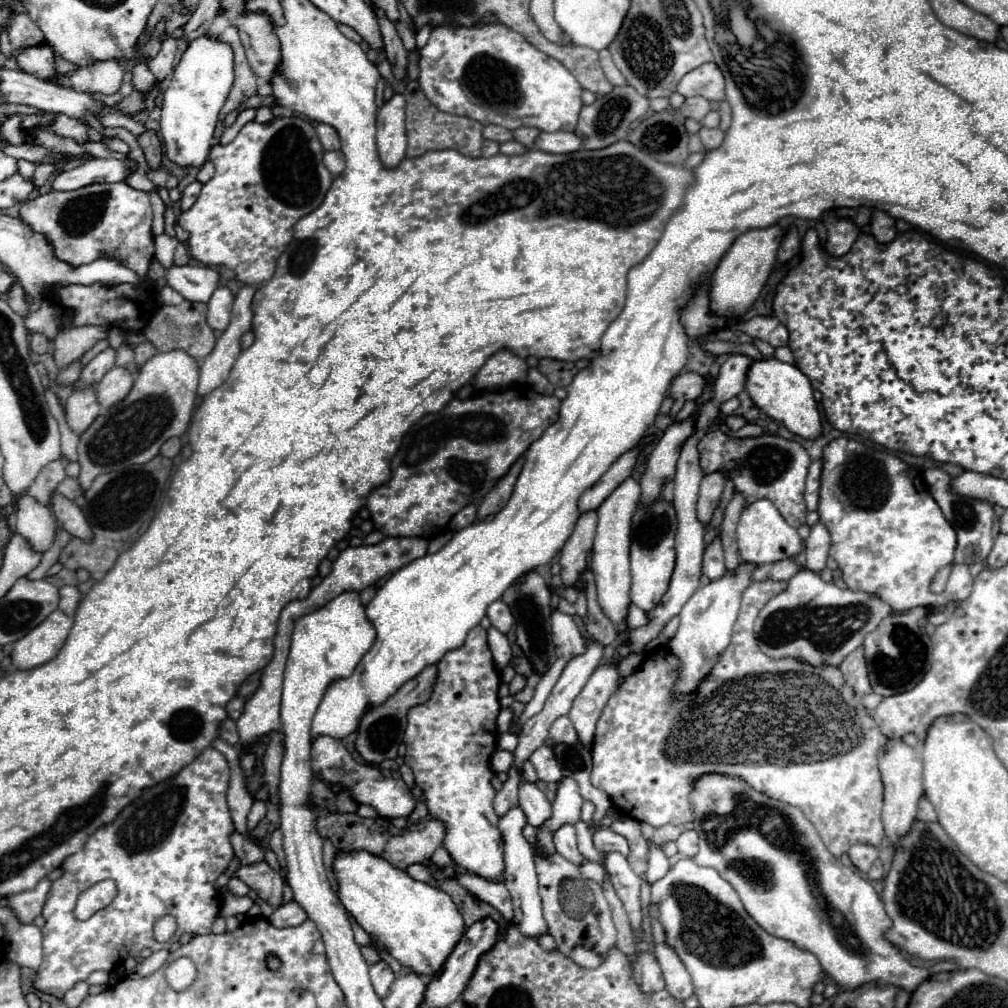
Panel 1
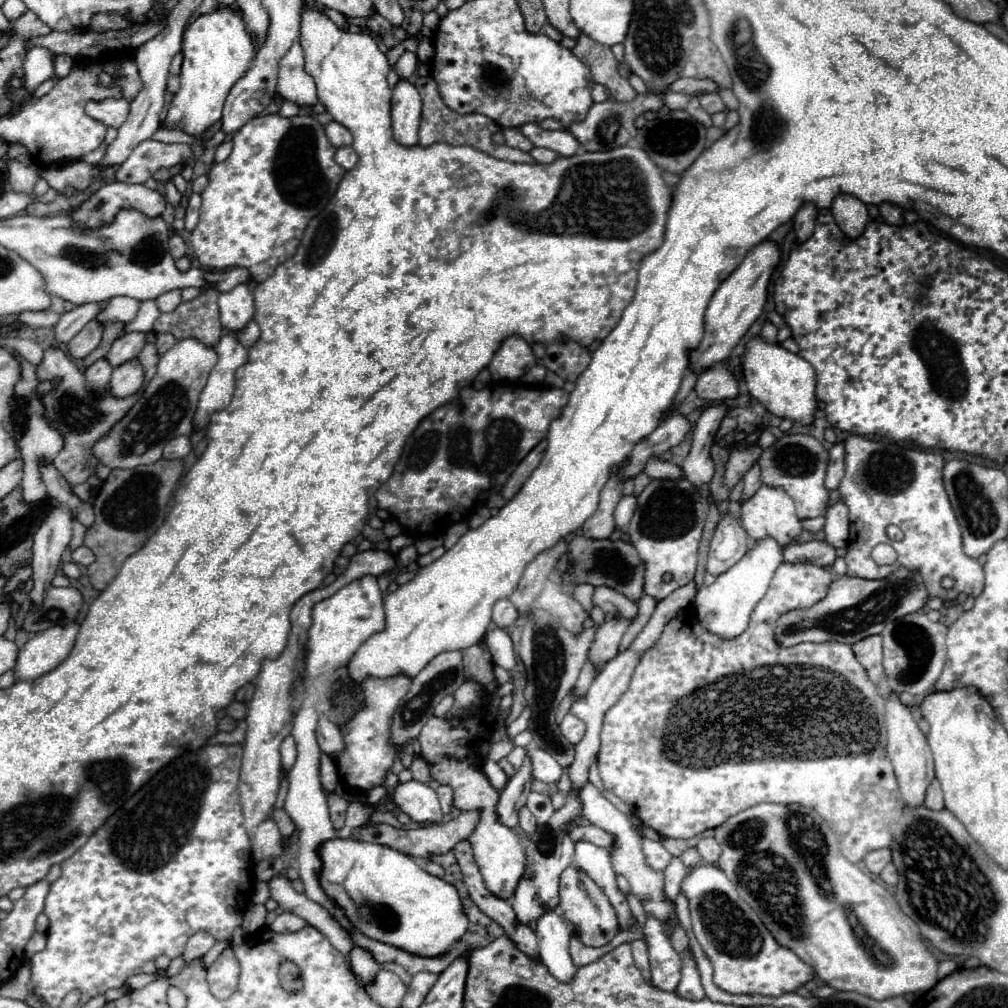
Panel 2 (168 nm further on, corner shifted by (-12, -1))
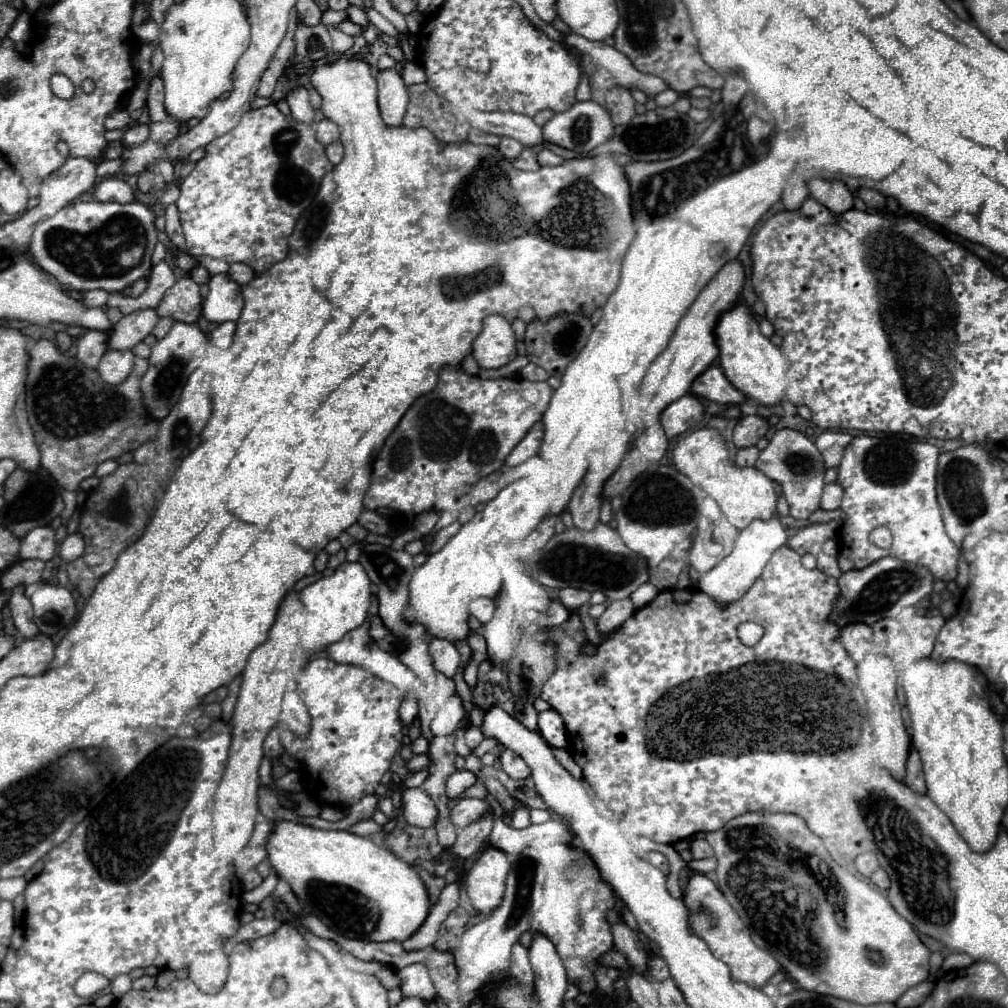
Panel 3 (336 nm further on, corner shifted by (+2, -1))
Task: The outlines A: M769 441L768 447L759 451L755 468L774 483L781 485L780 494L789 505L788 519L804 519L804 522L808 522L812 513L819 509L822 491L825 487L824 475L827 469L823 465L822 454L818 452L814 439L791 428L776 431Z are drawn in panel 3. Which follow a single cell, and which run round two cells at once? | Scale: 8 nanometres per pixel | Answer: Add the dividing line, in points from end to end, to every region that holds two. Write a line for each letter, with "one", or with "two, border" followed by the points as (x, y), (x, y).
A: one

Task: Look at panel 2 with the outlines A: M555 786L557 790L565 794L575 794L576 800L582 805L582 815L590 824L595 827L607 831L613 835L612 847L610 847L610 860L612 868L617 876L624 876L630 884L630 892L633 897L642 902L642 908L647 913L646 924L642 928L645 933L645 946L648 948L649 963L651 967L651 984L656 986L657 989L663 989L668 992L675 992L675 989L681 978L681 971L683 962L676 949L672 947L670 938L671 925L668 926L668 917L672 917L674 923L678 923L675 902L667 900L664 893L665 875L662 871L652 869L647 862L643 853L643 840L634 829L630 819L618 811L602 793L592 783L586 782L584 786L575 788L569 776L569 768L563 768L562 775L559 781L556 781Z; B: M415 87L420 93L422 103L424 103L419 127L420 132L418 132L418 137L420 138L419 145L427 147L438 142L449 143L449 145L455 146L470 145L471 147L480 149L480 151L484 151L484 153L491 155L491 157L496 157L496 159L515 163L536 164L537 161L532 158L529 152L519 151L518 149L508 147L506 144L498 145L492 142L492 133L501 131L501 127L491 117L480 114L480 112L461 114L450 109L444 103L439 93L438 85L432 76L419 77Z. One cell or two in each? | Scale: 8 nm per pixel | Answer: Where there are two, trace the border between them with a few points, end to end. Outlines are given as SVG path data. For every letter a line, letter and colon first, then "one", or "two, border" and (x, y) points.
A: two, border (648, 915), (653, 914), (669, 935)
B: one

